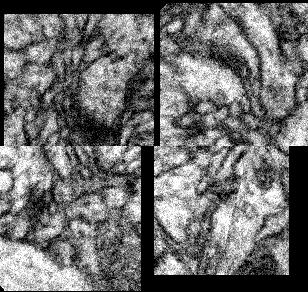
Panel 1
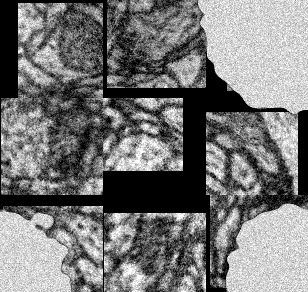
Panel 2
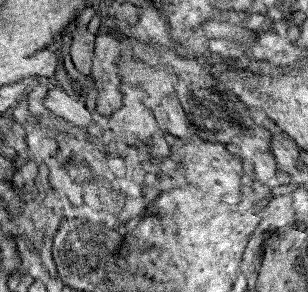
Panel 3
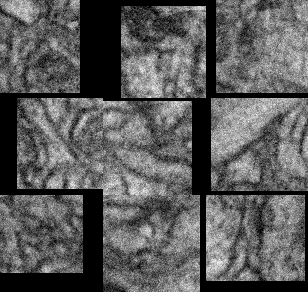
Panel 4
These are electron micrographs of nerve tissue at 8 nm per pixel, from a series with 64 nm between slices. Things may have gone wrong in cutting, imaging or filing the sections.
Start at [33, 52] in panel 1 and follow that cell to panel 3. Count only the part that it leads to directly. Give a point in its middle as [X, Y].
[267, 163]

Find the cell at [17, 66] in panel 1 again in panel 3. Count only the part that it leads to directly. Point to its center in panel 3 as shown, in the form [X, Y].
[286, 149]

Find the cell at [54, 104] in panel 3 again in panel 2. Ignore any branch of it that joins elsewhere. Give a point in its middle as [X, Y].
[186, 70]

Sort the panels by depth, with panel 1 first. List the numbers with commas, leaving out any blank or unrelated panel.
1, 2, 4, 3

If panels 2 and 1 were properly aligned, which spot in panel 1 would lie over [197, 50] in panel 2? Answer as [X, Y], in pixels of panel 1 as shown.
[192, 253]

